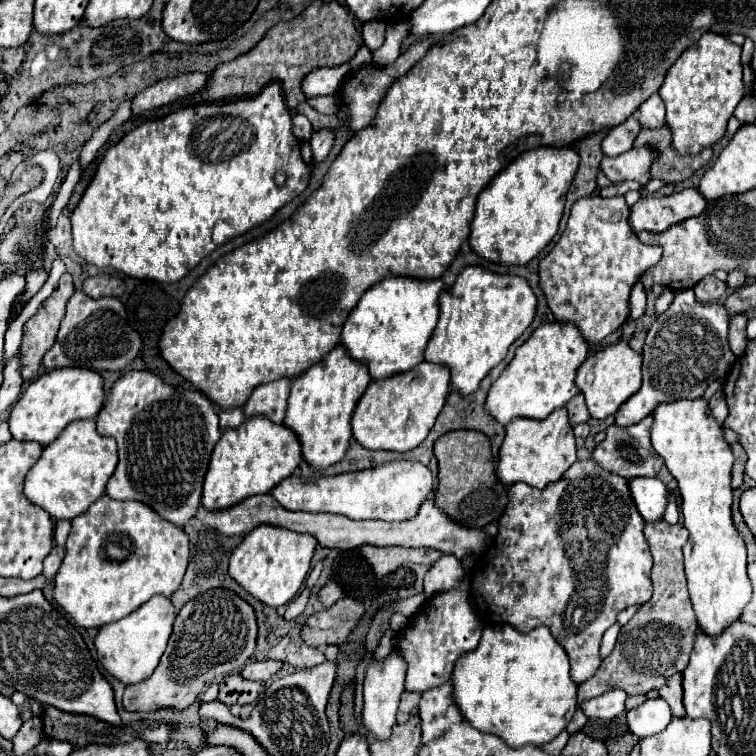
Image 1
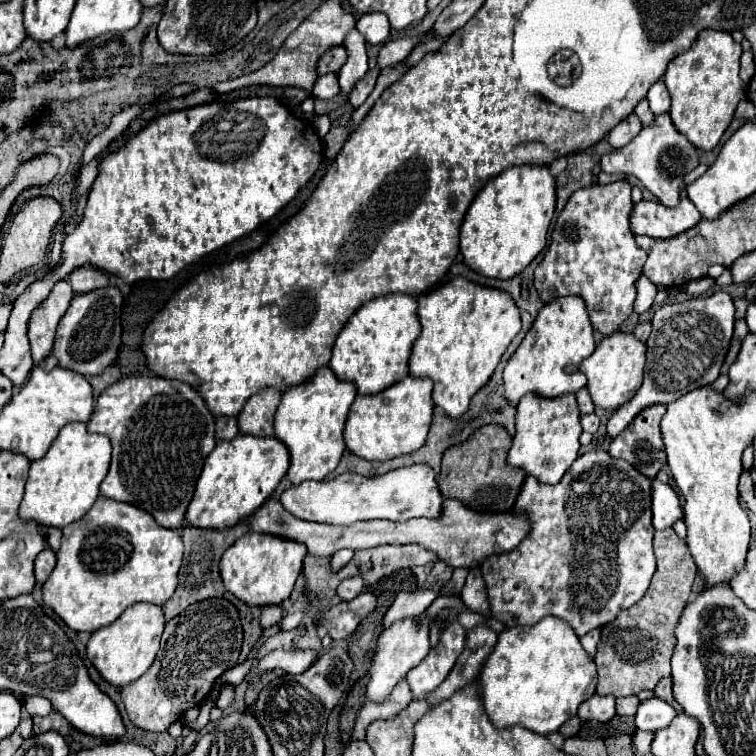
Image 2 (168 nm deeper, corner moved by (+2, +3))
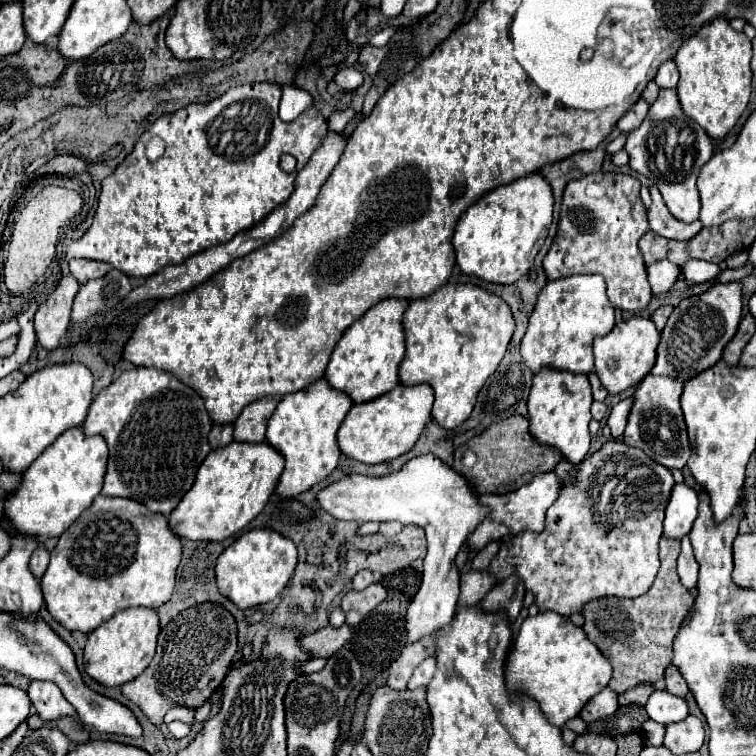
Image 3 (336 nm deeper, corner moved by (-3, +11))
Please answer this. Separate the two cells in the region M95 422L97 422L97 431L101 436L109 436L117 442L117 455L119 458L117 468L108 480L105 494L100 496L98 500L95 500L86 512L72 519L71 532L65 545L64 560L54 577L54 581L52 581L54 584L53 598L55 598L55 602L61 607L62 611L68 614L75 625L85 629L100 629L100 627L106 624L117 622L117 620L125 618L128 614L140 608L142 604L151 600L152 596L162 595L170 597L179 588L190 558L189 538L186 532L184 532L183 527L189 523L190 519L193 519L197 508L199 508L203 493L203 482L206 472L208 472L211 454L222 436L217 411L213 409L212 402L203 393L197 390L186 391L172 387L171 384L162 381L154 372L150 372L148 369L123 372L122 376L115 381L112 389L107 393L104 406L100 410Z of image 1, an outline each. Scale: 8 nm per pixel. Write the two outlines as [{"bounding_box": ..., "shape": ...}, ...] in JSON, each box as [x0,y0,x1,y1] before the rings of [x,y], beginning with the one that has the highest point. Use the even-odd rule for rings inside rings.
[{"bounding_box":[95,369,222,528],"shape":[[[148,369],[130,370],[115,381],[95,422],[101,436],[109,436],[117,442],[117,468],[108,480],[105,494],[114,500],[147,504],[162,519],[179,528],[187,525],[201,503],[211,454],[222,436],[212,402],[197,390],[172,387]]]},{"bounding_box":[52,494,190,629],"shape":[[[103,494],[71,523],[64,560],[52,581],[53,598],[78,627],[100,629],[117,622],[151,600],[152,596],[170,597],[182,583],[190,558],[188,535],[183,528],[162,519],[147,504],[114,500]]]}]

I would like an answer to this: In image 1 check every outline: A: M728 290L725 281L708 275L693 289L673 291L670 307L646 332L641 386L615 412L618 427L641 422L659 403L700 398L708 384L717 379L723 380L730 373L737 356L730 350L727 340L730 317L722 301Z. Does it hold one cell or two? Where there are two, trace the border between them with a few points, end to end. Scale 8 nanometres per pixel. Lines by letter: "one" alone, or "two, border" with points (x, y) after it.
A: two, border (693, 289), (694, 296), (699, 301), (721, 302)

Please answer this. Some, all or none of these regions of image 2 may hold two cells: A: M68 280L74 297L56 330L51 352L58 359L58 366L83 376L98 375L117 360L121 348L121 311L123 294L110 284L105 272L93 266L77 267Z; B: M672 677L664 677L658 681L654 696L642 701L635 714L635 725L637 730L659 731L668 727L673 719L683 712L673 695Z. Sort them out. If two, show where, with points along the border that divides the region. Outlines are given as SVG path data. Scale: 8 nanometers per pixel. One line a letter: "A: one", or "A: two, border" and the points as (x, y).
A: two, border (109, 284), (93, 288), (87, 292), (77, 292), (74, 294)
B: two, border (654, 696), (665, 700), (679, 713)

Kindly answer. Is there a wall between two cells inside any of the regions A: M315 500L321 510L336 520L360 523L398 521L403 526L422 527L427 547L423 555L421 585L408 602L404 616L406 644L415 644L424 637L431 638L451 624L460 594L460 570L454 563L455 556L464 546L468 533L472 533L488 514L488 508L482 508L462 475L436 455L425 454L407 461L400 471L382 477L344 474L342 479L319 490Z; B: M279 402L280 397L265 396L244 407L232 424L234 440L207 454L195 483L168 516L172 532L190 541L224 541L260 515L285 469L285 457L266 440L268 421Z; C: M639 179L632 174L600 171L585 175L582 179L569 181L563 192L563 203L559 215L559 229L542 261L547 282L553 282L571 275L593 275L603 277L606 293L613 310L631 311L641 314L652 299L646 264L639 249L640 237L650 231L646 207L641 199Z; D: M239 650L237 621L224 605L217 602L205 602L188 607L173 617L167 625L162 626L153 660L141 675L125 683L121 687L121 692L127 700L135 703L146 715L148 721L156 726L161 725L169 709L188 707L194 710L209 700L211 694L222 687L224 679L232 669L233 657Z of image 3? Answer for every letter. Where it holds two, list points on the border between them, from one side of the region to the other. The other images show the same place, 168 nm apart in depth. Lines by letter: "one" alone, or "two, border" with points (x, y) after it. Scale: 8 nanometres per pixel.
A: one
B: two, border (233, 440), (251, 443), (266, 440)
C: one
D: one

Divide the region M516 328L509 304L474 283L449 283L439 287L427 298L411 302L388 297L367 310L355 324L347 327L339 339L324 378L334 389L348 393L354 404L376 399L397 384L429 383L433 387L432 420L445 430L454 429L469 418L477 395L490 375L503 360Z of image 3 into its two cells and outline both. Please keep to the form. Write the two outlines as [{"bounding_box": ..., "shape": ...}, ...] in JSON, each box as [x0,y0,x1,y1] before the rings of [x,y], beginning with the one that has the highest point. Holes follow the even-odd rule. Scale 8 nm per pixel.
[{"bounding_box":[399,282,516,430],"shape":[[[447,282],[427,298],[409,302],[405,310],[403,325],[406,351],[403,362],[399,366],[399,381],[404,385],[429,383],[434,392],[432,420],[435,420],[445,430],[454,429],[469,418],[479,391],[490,375],[495,373],[499,362],[503,360],[516,328],[513,312],[502,297],[474,283]]]},{"bounding_box":[324,297,409,404],"shape":[[[388,297],[367,310],[339,339],[324,378],[334,389],[348,393],[354,404],[376,399],[400,383],[399,366],[405,357],[404,315],[409,302]]]}]

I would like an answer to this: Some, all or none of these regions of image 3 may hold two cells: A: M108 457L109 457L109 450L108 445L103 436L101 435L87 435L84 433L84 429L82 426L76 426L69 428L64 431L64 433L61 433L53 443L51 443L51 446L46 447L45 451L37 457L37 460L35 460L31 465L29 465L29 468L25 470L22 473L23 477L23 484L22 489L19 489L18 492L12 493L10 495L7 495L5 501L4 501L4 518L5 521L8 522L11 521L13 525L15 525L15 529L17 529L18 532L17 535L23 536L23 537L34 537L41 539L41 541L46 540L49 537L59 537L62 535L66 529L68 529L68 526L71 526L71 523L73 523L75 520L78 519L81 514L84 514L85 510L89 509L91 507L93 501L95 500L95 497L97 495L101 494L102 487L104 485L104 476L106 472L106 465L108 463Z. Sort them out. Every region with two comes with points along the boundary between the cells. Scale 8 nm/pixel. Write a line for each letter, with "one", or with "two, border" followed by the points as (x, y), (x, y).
A: one

